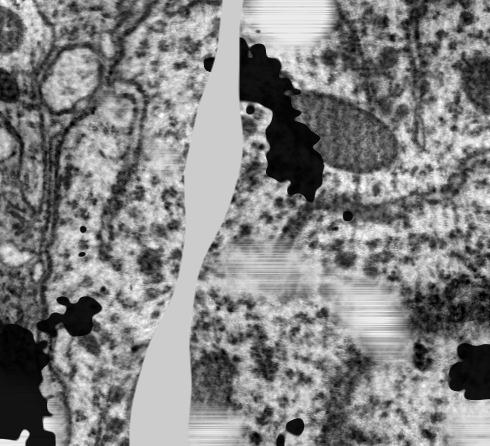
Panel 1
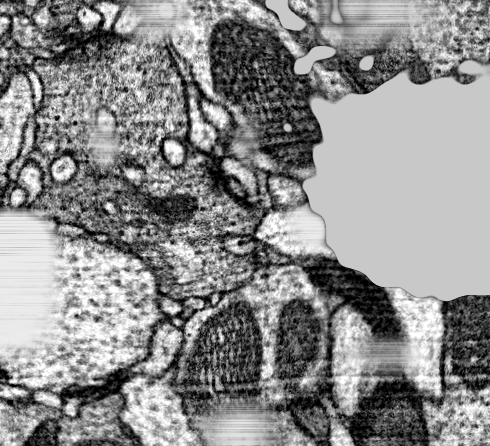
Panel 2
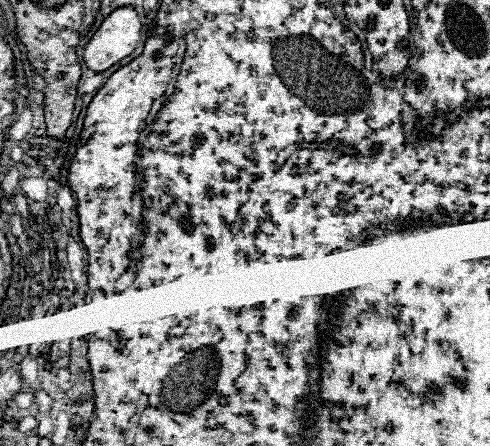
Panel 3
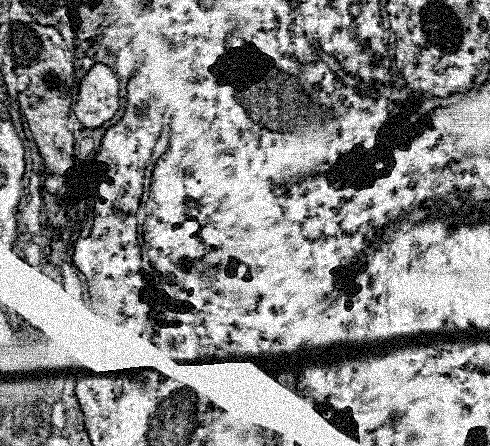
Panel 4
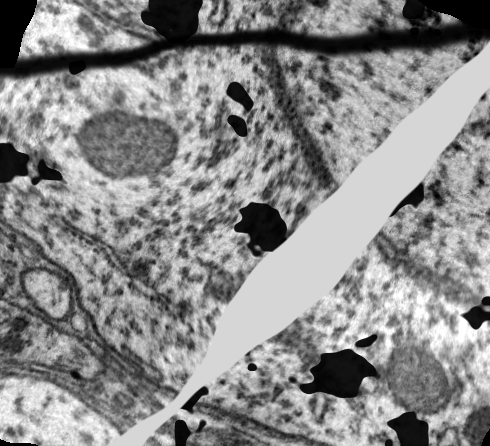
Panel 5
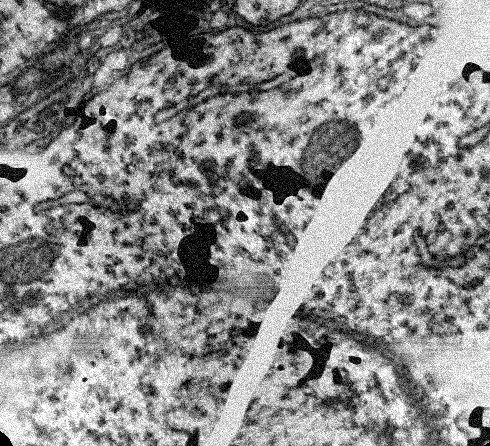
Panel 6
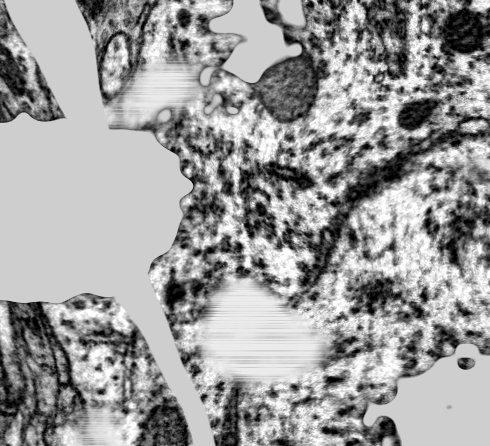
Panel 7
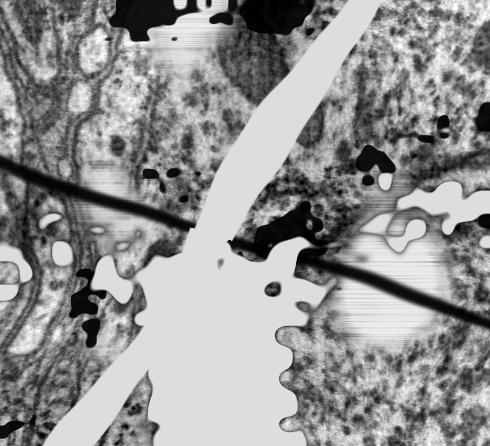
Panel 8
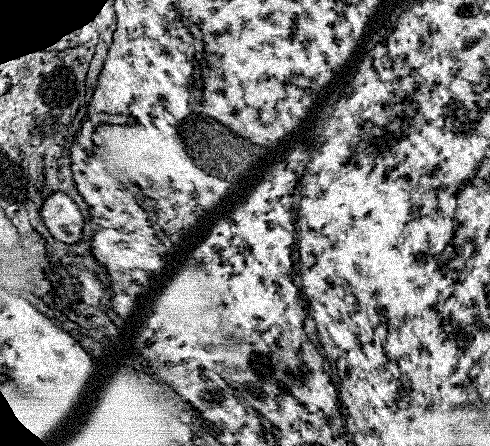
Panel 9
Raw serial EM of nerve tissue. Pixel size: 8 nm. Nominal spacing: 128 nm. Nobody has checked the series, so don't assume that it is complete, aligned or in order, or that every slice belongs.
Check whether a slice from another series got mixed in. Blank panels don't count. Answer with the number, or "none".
2

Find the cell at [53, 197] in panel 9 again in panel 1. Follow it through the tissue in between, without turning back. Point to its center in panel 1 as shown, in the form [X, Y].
[73, 79]

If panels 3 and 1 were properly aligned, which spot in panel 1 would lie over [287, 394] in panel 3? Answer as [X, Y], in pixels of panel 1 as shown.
[287, 411]

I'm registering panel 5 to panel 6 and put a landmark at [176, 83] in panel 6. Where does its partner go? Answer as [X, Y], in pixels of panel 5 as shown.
[140, 320]

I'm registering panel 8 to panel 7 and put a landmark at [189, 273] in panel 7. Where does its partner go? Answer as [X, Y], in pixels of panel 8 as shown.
[175, 239]

